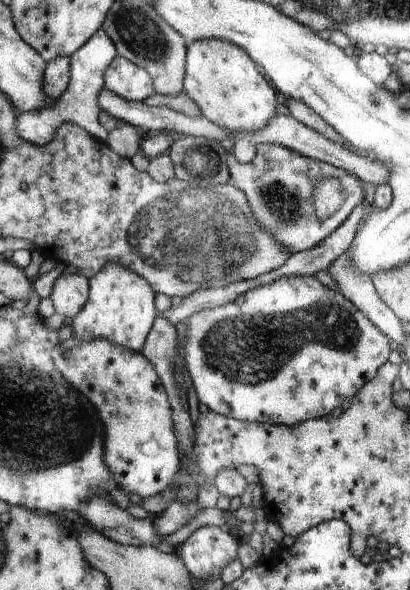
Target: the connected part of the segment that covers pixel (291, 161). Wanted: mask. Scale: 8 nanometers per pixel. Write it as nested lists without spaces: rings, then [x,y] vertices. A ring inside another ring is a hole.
[[[258,144],[256,151],[256,158],[248,164],[238,162],[232,152],[228,153],[230,174],[238,188],[244,190],[246,196],[250,196],[250,204],[254,204],[254,216],[258,216],[258,224],[262,224],[270,232],[270,236],[291,253],[320,247],[349,219],[356,206],[365,202],[359,179],[350,176],[345,169],[302,156],[301,153],[278,144]],[[330,179],[340,182],[344,190],[344,202],[330,216],[321,217],[317,212],[315,191]]]

